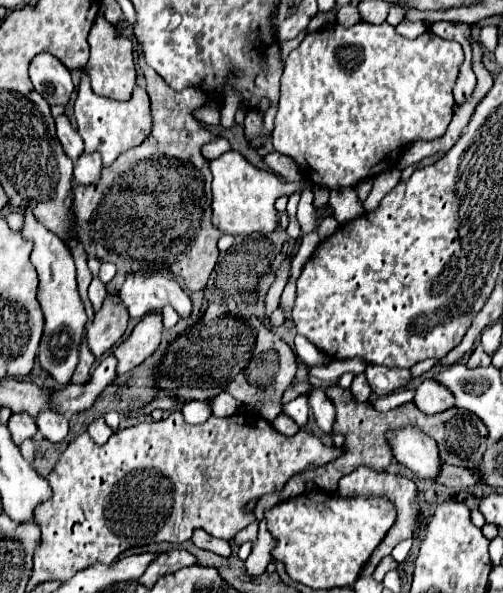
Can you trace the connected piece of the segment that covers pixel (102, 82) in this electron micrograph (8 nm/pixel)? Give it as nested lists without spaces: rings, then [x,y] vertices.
[[[97,16],[93,22],[93,28],[89,32],[89,62],[83,66],[83,72],[89,76],[91,88],[95,94],[111,100],[129,100],[135,88],[135,60],[133,60],[133,42],[115,30],[113,24],[109,24],[103,16]]]

